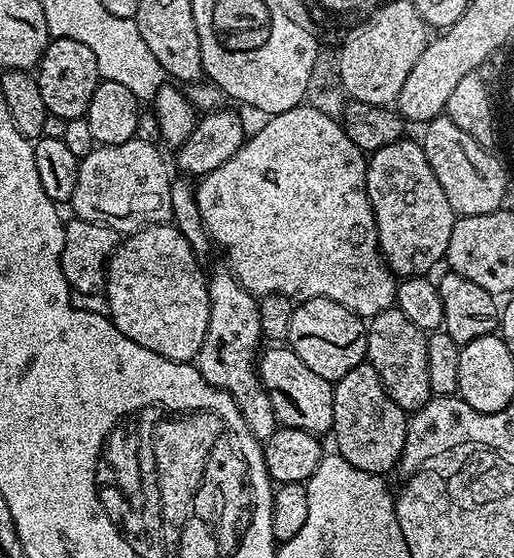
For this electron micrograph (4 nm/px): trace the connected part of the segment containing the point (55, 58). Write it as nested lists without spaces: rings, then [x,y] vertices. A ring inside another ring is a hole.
[[[75,38],[50,39],[41,60],[37,63],[35,75],[39,82],[39,91],[43,94],[43,106],[47,106],[51,116],[58,116],[64,120],[79,120],[84,117],[87,106],[91,102],[91,94],[95,94],[101,80],[95,54],[91,54],[91,50],[83,42],[75,42]]]

